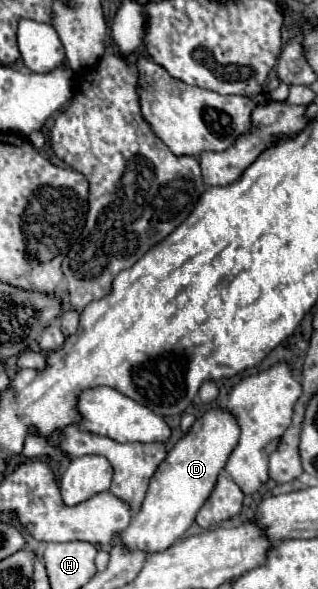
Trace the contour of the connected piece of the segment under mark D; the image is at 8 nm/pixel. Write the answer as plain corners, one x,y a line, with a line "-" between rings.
211,408
197,418
153,474
141,510
133,514
131,524
121,534
123,544
133,550
161,552
179,540
213,492
217,476
225,468
225,460
229,460
229,452
233,452
239,434
241,428
237,428
237,420
223,408

